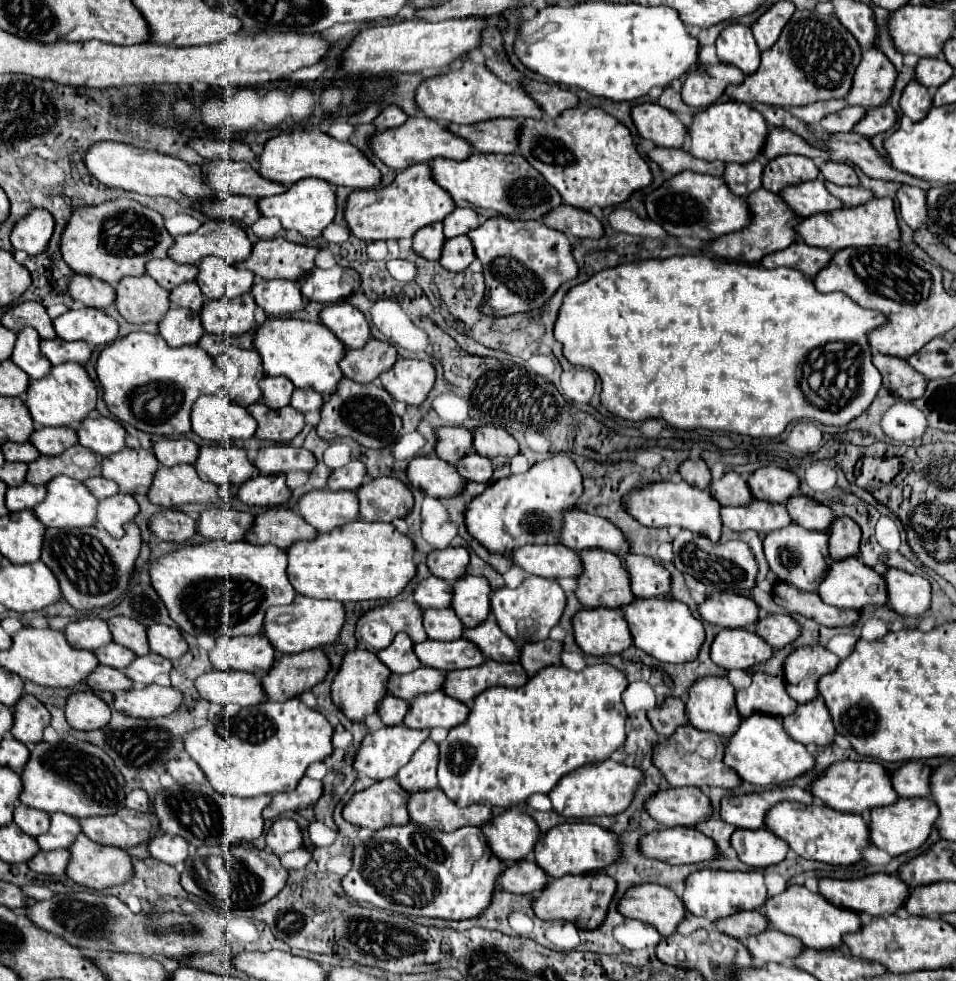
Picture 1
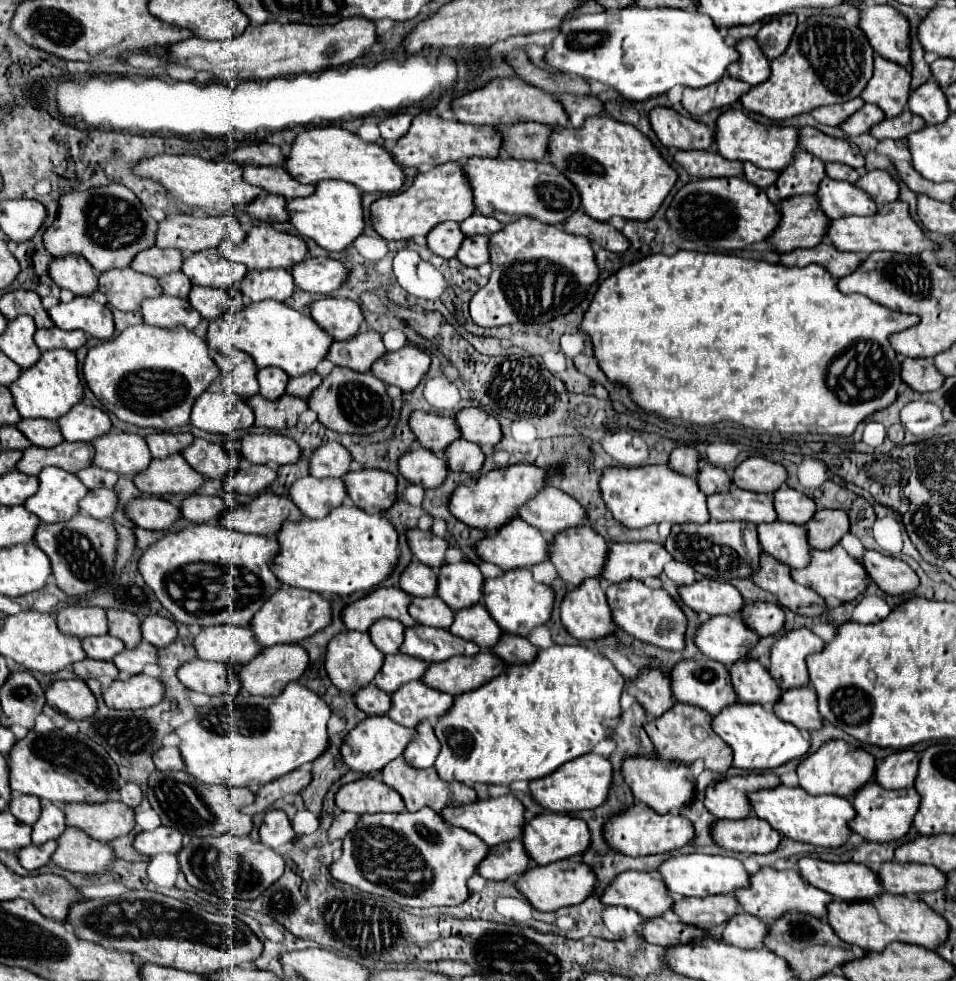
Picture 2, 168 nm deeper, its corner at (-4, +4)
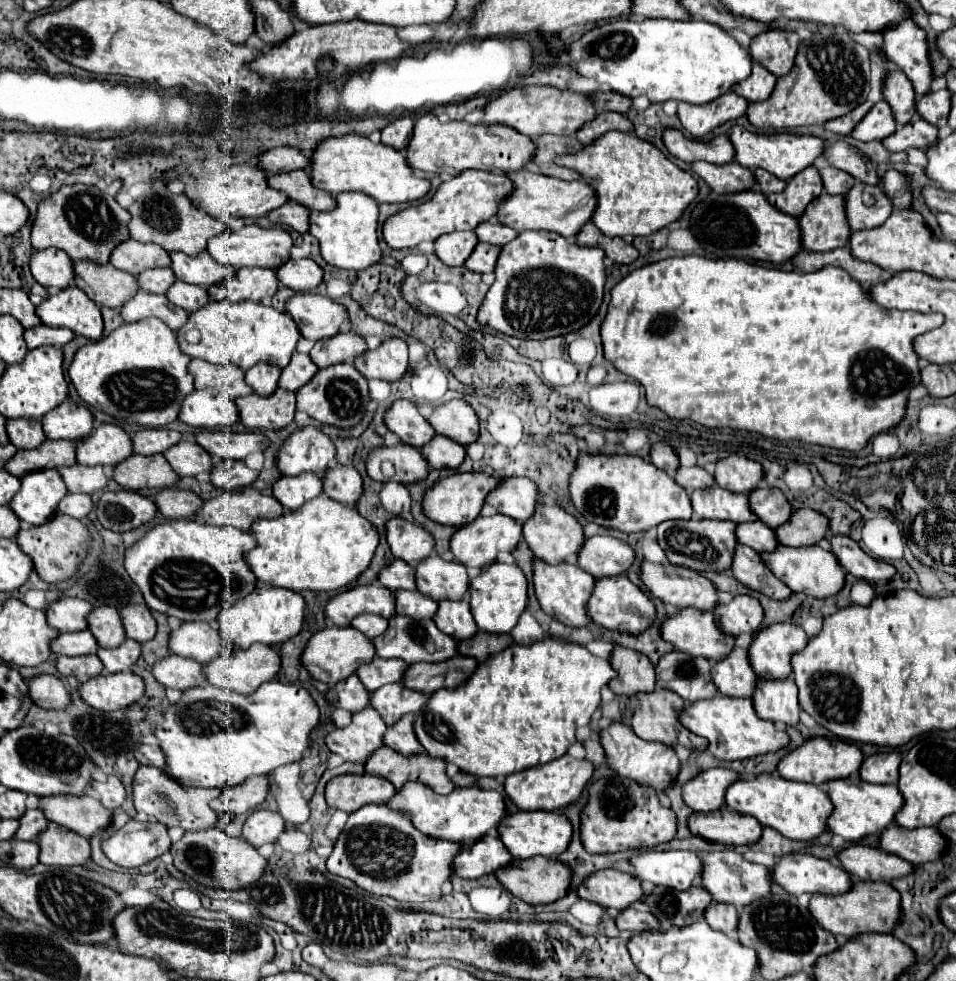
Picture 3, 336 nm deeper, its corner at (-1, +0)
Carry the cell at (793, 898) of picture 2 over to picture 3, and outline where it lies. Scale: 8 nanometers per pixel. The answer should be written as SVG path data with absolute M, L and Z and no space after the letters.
M726 849L726 851L696 851L696 855L702 861L700 885L708 889L708 893L714 897L714 901L744 907L744 905L770 893L772 877L770 877L768 867L758 865L758 863L750 863L740 853L730 851L730 849Z

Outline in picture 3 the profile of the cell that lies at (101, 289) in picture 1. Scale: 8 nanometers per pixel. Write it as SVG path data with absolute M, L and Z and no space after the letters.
M60 249L34 251L30 257L30 273L44 287L66 289L74 281L74 263Z

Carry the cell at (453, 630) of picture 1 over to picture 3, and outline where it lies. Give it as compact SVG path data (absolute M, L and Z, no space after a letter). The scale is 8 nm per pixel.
M394 591L396 595L396 613L406 615L412 619L432 619L438 603L428 599L426 595L420 595L418 591Z

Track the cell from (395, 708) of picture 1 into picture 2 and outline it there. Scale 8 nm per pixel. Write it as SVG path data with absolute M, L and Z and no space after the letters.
M371 683L357 691L355 703L367 715L387 715L387 711L391 709L391 695L385 691L379 691L379 687Z

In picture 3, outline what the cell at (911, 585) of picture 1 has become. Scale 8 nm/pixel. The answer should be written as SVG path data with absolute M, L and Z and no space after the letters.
M832 535L828 541L832 545L834 557L854 577L872 583L872 581L890 581L896 575L896 569L892 565L876 561L874 557L864 553L854 539L848 539L848 535Z

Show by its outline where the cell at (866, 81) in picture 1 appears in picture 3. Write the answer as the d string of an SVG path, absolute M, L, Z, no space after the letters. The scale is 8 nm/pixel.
M888 71L884 81L884 101L890 103L896 123L898 125L906 125L914 111L916 111L916 101L914 101L914 87L912 81L904 75L904 73L896 73L896 71Z

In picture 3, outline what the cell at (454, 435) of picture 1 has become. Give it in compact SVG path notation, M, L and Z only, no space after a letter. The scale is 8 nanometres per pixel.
M398 399L390 405L390 409L384 413L384 425L396 433L402 443L408 443L412 447L422 447L436 433L418 413L416 405L406 399Z

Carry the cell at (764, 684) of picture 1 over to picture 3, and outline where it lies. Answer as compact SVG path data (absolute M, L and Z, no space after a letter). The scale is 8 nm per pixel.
M734 647L722 661L714 663L712 681L722 695L752 697L756 685L756 673L748 663L748 649Z

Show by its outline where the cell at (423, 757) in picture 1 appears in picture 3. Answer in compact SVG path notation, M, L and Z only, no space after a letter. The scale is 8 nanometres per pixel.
M402 715L398 719L398 723L394 723L392 727L388 727L388 731L384 733L384 745L392 747L394 751L402 753L402 755L414 755L420 753L420 743L412 731L414 725L414 715Z

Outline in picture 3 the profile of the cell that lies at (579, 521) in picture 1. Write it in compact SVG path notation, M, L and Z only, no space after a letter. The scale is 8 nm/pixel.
M502 477L498 481L496 489L492 489L490 495L486 497L486 503L492 505L502 515L508 515L508 517L512 517L516 521L526 521L528 517L532 517L538 499L540 499L540 491L530 479L526 479L526 477Z

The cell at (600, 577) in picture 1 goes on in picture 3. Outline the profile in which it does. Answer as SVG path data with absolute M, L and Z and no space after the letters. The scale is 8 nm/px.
M538 503L532 519L526 519L522 523L522 531L524 531L524 541L528 543L528 547L532 549L532 553L540 559L544 559L546 563L560 563L560 561L568 561L568 563L576 563L576 555L580 551L580 545L584 543L584 533L580 523L566 513L562 507L556 505L546 505L546 503Z

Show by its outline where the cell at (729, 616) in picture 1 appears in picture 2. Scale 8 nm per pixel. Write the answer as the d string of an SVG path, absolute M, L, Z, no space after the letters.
M703 579L689 587L679 587L679 595L693 611L709 613L713 617L737 615L745 605L741 593L731 583L721 583L715 579Z

